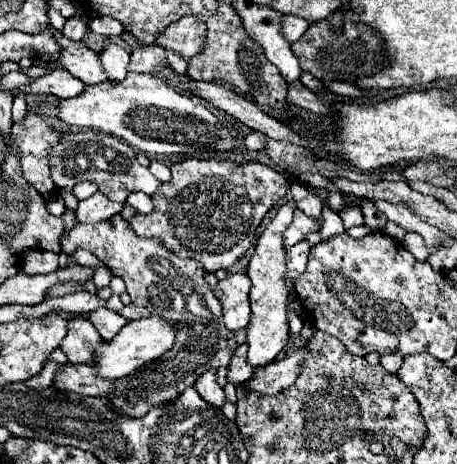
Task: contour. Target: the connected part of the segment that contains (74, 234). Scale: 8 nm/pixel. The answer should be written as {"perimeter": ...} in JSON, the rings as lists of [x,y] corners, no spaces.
{"perimeter":[[[115,214],[111,220],[97,224],[77,224],[69,236],[61,240],[63,250],[71,256],[77,248],[85,248],[101,262],[113,268],[115,276],[127,284],[127,294],[135,306],[145,306],[153,316],[161,316],[175,328],[175,344],[161,358],[141,366],[135,374],[113,382],[113,390],[105,396],[117,414],[143,418],[153,406],[165,406],[183,394],[181,390],[213,368],[229,366],[229,358],[237,348],[235,334],[225,328],[221,304],[205,282],[205,270],[197,260],[179,258],[167,252],[159,240],[139,238],[127,220]]]}

